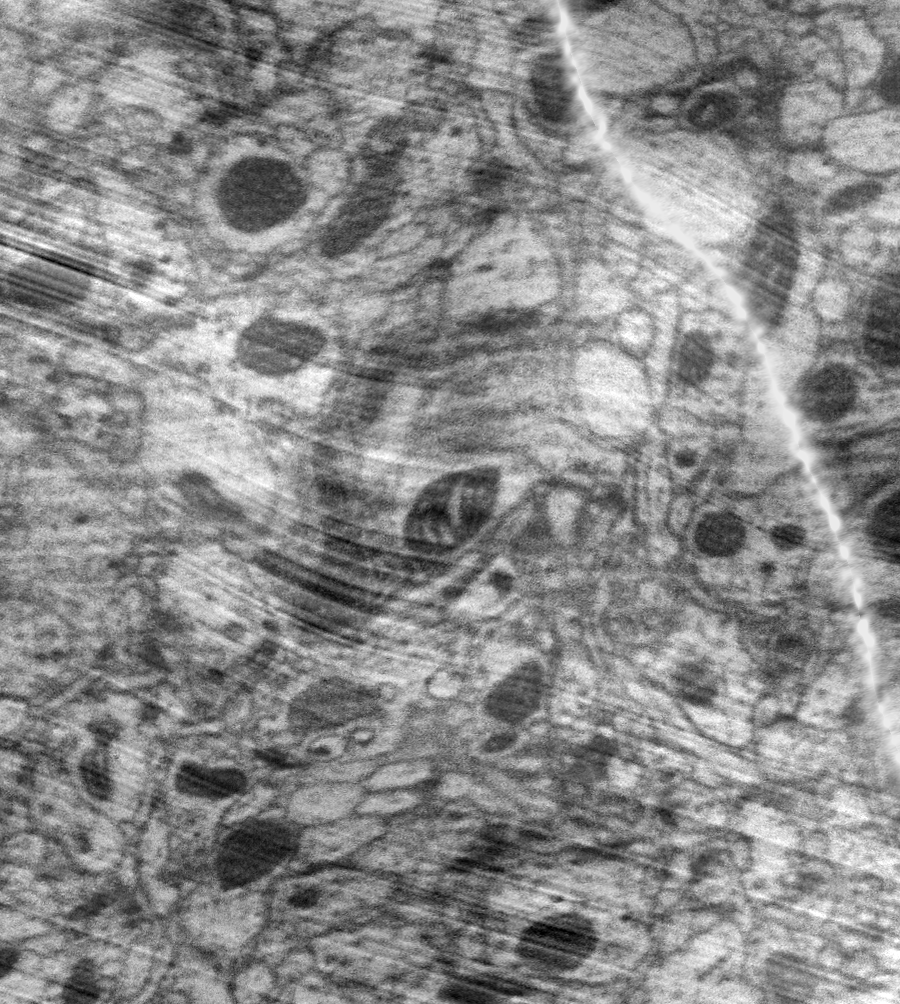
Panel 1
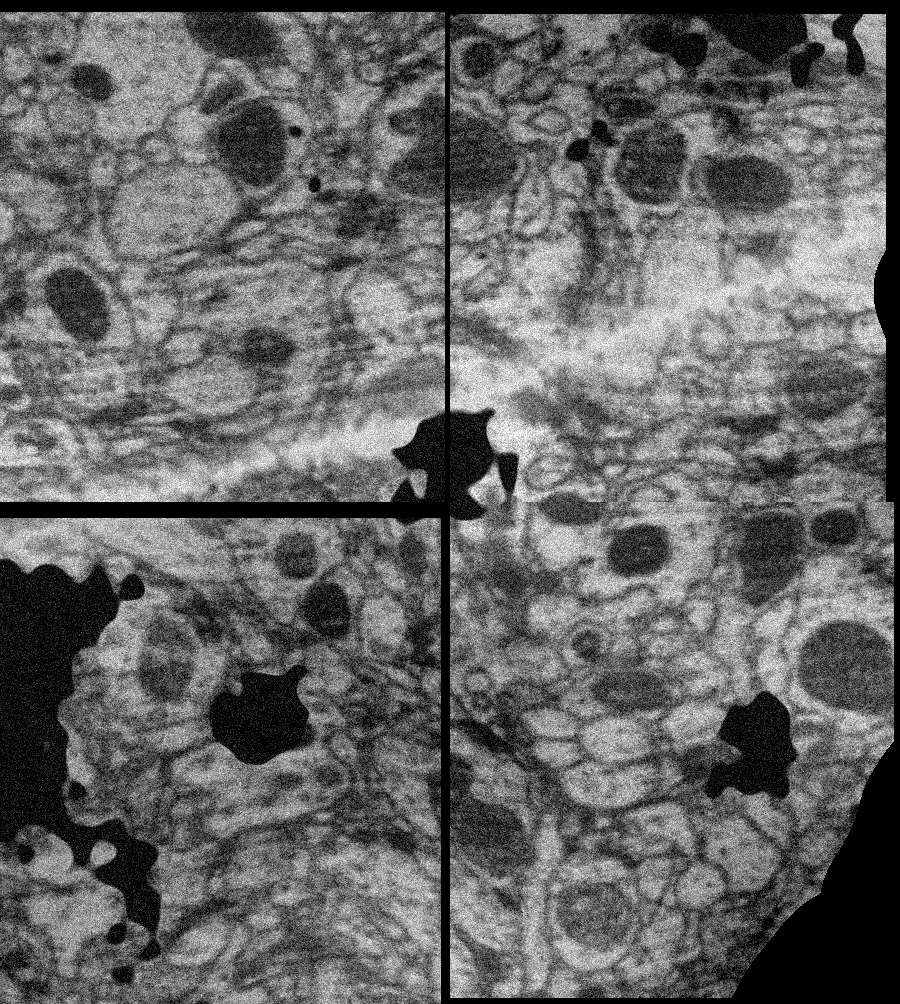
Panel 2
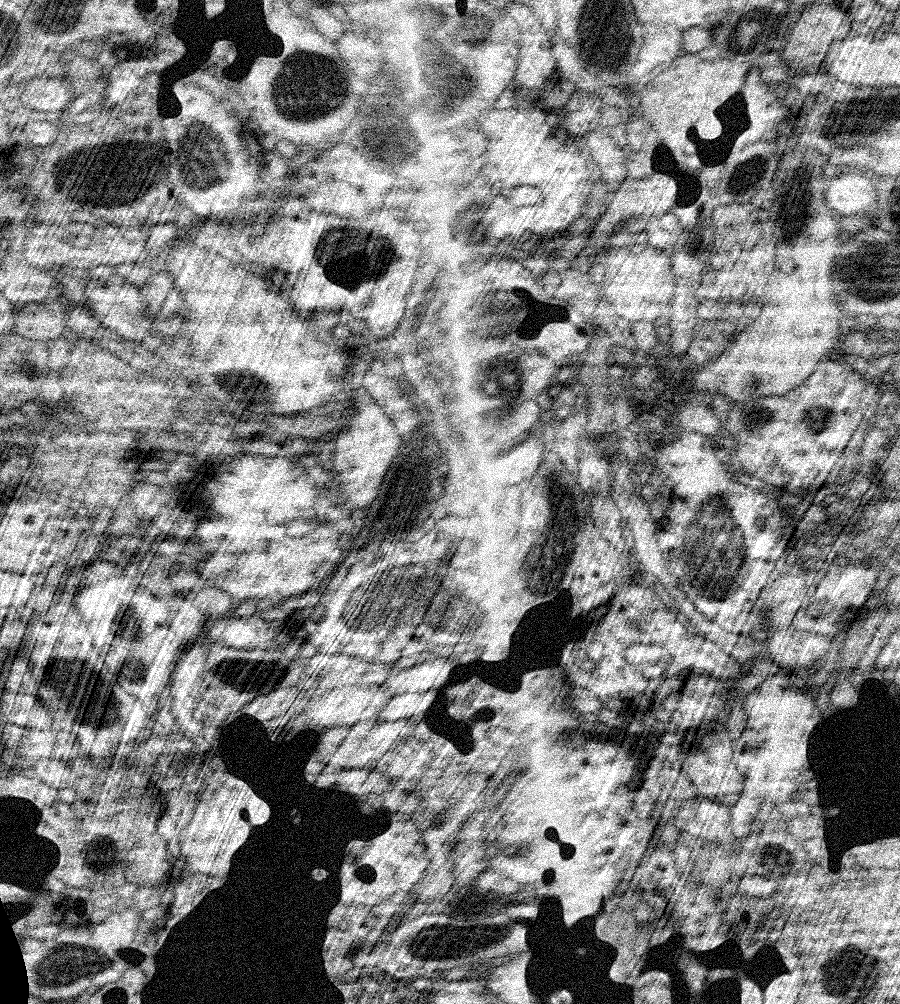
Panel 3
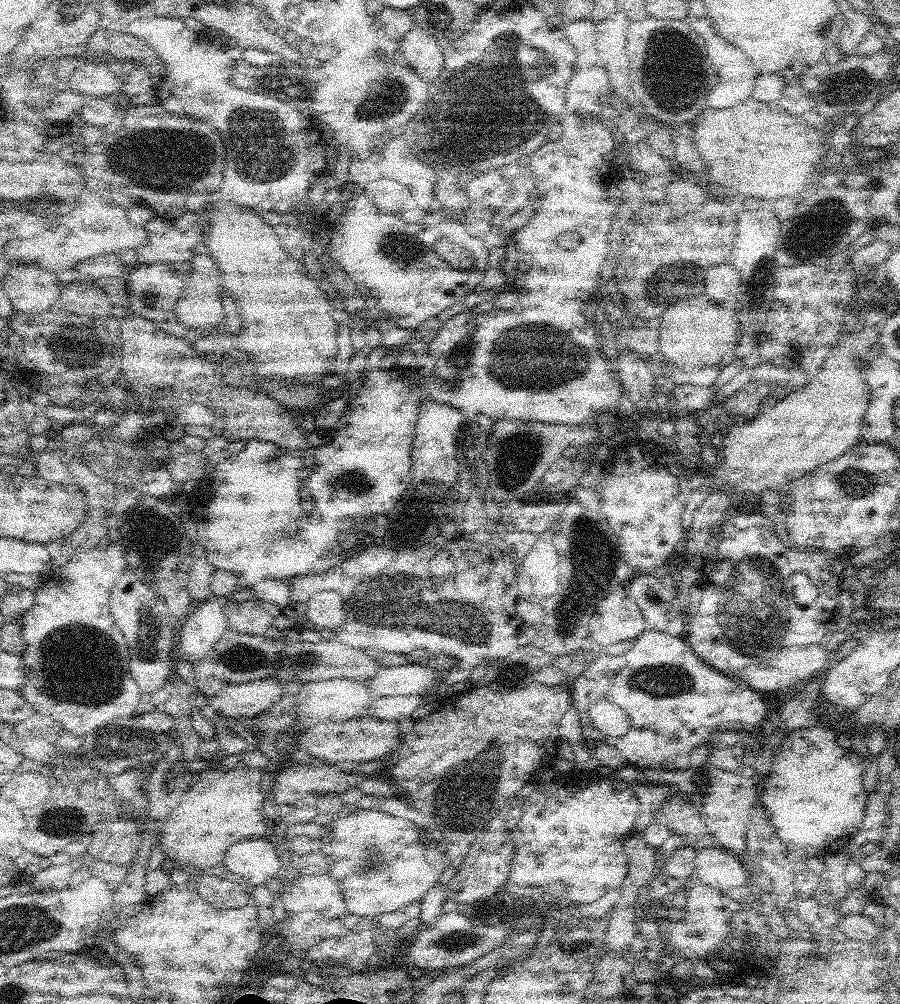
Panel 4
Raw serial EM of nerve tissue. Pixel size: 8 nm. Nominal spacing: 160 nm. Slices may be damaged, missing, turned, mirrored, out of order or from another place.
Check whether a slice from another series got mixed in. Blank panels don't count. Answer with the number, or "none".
none

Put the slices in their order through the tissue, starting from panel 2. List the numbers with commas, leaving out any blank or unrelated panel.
2, 4, 3, 1

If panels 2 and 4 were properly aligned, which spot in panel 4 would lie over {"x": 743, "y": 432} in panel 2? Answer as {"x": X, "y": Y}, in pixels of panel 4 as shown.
{"x": 168, "y": 397}

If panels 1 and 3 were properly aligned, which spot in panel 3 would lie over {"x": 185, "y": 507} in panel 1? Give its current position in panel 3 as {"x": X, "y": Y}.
{"x": 246, "y": 414}

